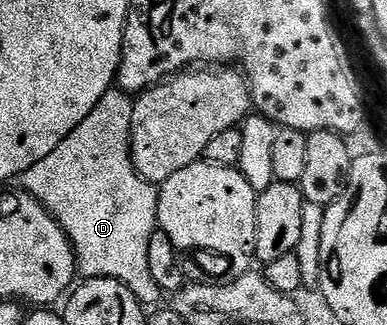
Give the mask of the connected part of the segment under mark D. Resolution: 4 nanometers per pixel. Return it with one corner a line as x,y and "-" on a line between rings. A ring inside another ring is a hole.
120,88
106,91
91,115
47,159
27,167
19,185
38,197
65,229
77,253
77,272
82,278
115,279
128,285
142,306
157,307
163,294
151,275
147,247
151,247
151,235
159,229
158,186
144,181
133,165
129,142
133,103
134,98

